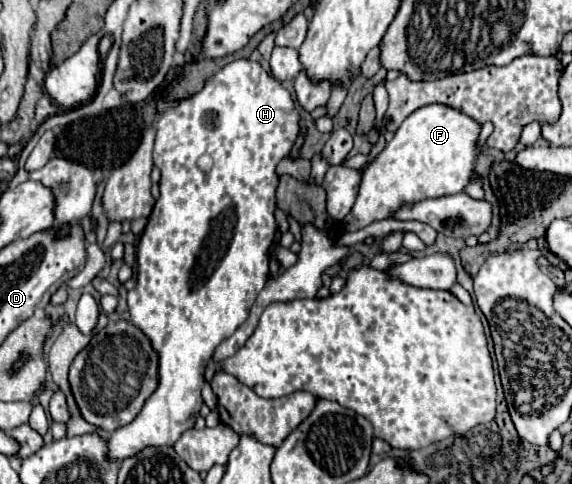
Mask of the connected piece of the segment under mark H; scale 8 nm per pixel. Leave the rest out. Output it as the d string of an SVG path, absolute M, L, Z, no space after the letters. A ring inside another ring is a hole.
M238 59L228 63L226 67L222 67L218 73L214 73L208 83L204 85L204 89L196 95L192 95L190 99L182 99L182 101L164 101L160 97L158 101L158 121L156 121L156 145L154 145L154 165L162 171L162 179L160 179L160 199L156 201L150 217L148 217L148 225L138 241L138 253L136 253L136 263L138 263L138 277L136 277L136 287L132 291L128 291L128 309L130 309L130 321L144 331L144 335L148 335L152 347L156 347L156 353L160 355L160 363L158 363L158 387L156 391L146 399L142 411L138 413L138 417L112 431L106 439L106 447L108 447L108 459L122 463L124 459L140 453L144 447L160 447L160 445L174 445L178 441L178 437L194 427L194 421L198 417L200 405L202 405L202 397L200 397L200 389L206 383L204 379L204 369L208 365L208 361L214 355L214 349L228 339L236 327L240 327L246 317L248 311L254 303L254 299L258 297L258 293L262 291L266 279L268 279L268 247L272 245L274 233L276 233L276 221L274 221L274 209L276 209L276 201L274 201L274 193L278 187L278 175L276 175L276 165L280 159L288 157L294 141L298 137L298 113L294 109L292 97L290 93L280 85L280 81L276 81L272 75L268 75L260 63L256 61L248 61L248 59ZM208 157L212 165L200 167L200 159Z

